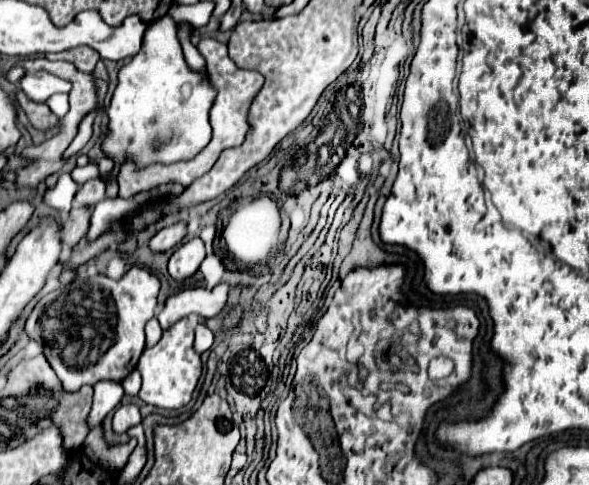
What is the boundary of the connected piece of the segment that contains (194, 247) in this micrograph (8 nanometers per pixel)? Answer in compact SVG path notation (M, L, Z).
M193 238L193 240L181 244L173 252L173 256L169 258L171 278L177 280L177 282L183 282L183 280L191 278L197 272L203 258L205 258L205 246L203 246L201 238Z

